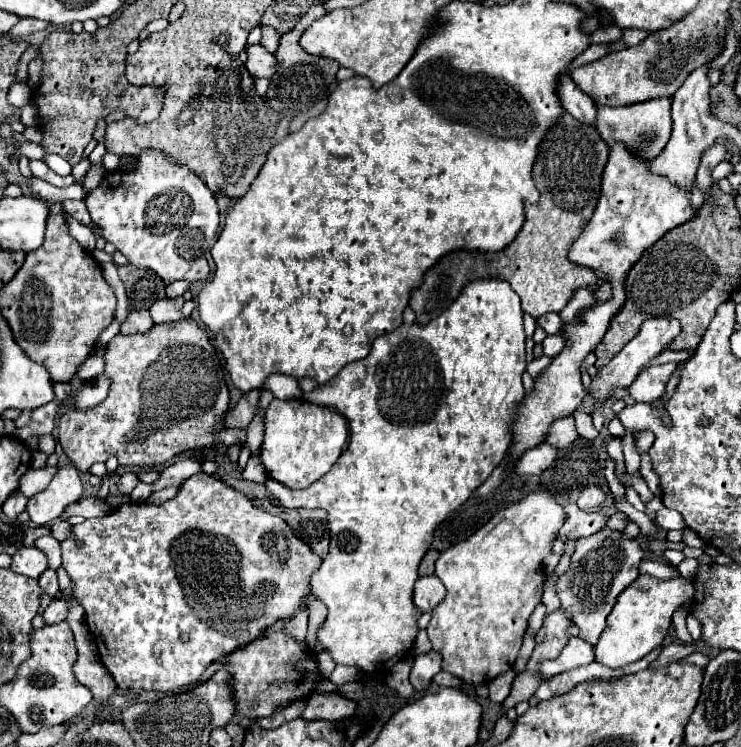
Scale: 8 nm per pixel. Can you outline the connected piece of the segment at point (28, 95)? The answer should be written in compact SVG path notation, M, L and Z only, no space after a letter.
M12 84L8 90L8 102L14 108L22 108L26 104L30 104L32 100L32 90L26 84Z

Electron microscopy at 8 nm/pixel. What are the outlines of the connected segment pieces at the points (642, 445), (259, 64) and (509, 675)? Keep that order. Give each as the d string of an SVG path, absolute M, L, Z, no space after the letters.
M640 432L636 436L636 452L638 454L646 454L650 450L652 442L654 442L654 434L652 432Z
M260 44L248 46L246 70L252 78L272 78L276 74L276 58Z
M512 668L512 670L508 670L506 674L496 676L496 678L488 684L490 700L492 700L492 702L498 702L498 704L504 702L504 698L510 694L510 688L512 688L512 682L514 682L516 674L518 674L518 672Z

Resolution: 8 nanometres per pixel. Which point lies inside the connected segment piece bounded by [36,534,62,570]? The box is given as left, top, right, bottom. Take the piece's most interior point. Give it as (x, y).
(48, 544)

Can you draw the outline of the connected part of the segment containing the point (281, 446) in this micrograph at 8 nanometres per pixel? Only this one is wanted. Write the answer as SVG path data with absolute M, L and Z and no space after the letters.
M274 398L266 408L266 434L262 446L262 462L266 474L280 484L298 490L322 478L342 454L348 438L346 420L332 408L298 400Z

